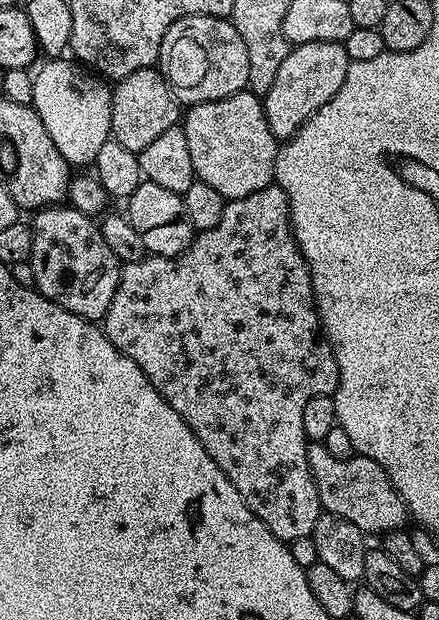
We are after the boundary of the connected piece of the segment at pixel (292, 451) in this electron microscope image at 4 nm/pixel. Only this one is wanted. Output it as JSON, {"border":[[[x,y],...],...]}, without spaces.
{"border":[[[271,185],[259,192],[251,192],[246,198],[235,198],[226,201],[223,216],[215,228],[200,231],[193,242],[182,254],[174,258],[158,258],[146,256],[138,262],[126,262],[121,268],[121,279],[117,285],[115,296],[107,308],[103,319],[103,329],[111,344],[125,358],[130,358],[134,364],[147,376],[147,380],[157,389],[159,396],[179,412],[179,416],[195,432],[199,444],[219,464],[223,476],[235,484],[235,492],[243,496],[247,508],[271,528],[274,536],[288,544],[291,540],[299,540],[299,536],[312,535],[315,524],[322,516],[319,492],[315,488],[315,480],[311,476],[311,468],[307,460],[309,447],[303,432],[303,408],[311,396],[320,394],[332,395],[337,390],[339,368],[335,364],[333,350],[321,329],[321,317],[317,314],[317,305],[313,299],[313,285],[309,275],[309,266],[297,248],[289,225],[289,198],[279,185]]]}

